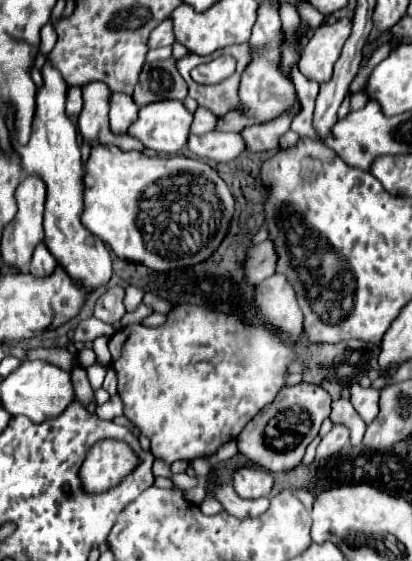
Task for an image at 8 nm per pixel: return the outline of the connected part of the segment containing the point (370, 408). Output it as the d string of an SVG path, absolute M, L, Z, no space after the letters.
M352 385L352 399L350 401L352 401L354 409L358 411L358 415L366 423L374 421L374 417L378 415L378 397L380 397L380 391L378 389Z

